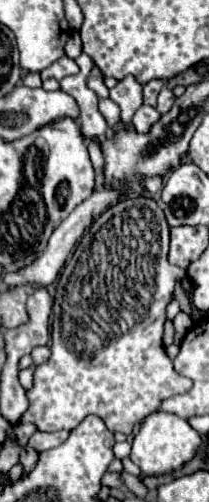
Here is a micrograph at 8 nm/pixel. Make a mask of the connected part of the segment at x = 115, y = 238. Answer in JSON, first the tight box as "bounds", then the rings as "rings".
{"bounds":[21,199,191,435],"rings":[[[125,199],[125,201],[119,201],[117,205],[109,207],[93,225],[91,229],[83,235],[81,243],[77,245],[77,249],[73,251],[71,259],[65,263],[63,271],[81,271],[81,289],[69,293],[61,287],[61,281],[59,281],[59,291],[57,291],[57,299],[65,299],[65,295],[73,295],[73,305],[69,311],[65,309],[57,309],[55,311],[55,319],[53,319],[53,327],[51,327],[51,357],[47,363],[39,365],[33,373],[33,387],[27,391],[27,397],[29,397],[29,409],[21,415],[21,423],[33,423],[39,431],[59,431],[59,429],[75,429],[87,415],[97,415],[99,419],[103,419],[103,423],[107,425],[109,431],[121,431],[125,435],[129,435],[133,431],[133,427],[137,423],[141,423],[149,413],[157,411],[161,407],[161,401],[173,397],[173,395],[179,395],[179,393],[187,393],[191,389],[191,379],[185,379],[183,375],[179,375],[175,369],[173,369],[173,361],[169,359],[169,355],[165,353],[165,347],[163,347],[163,323],[165,323],[165,307],[173,295],[173,289],[175,285],[179,283],[181,277],[185,277],[185,271],[181,271],[181,267],[175,267],[169,263],[167,259],[167,253],[169,253],[169,225],[167,225],[167,219],[161,211],[161,207],[153,201],[153,199]]]}

